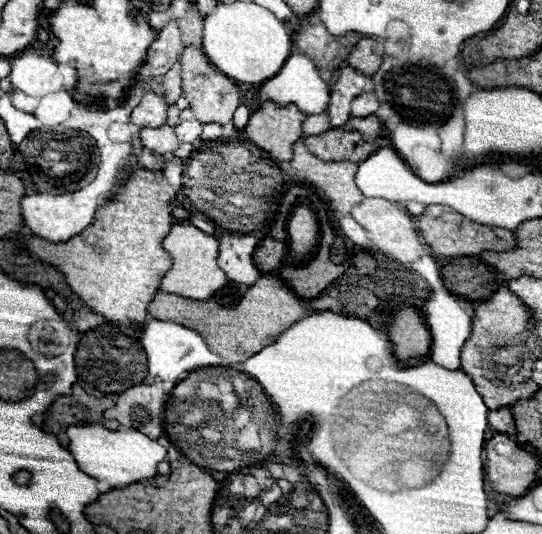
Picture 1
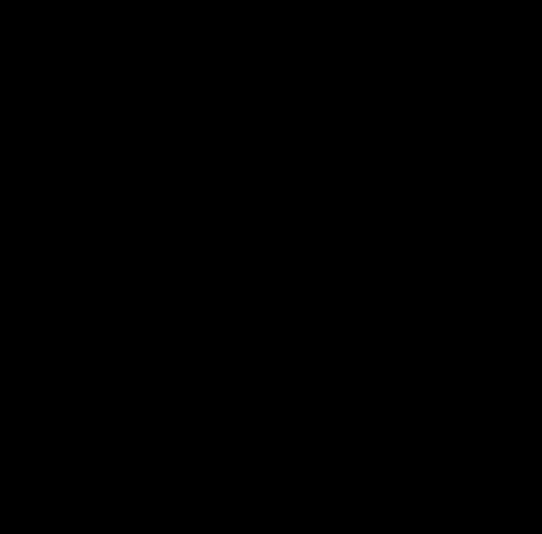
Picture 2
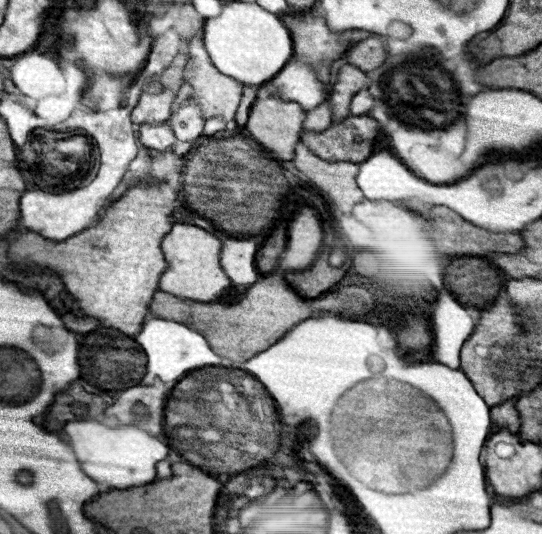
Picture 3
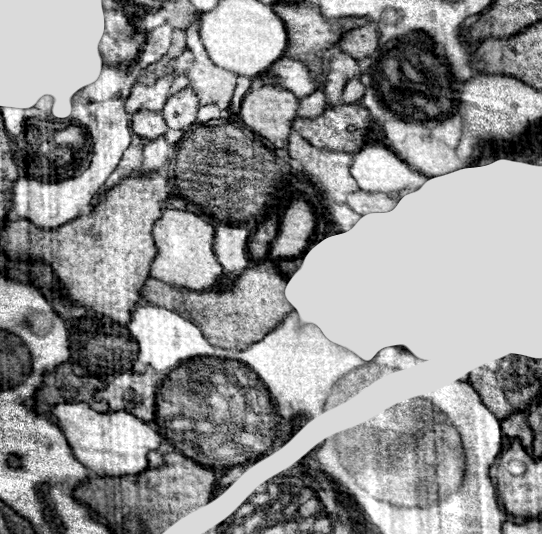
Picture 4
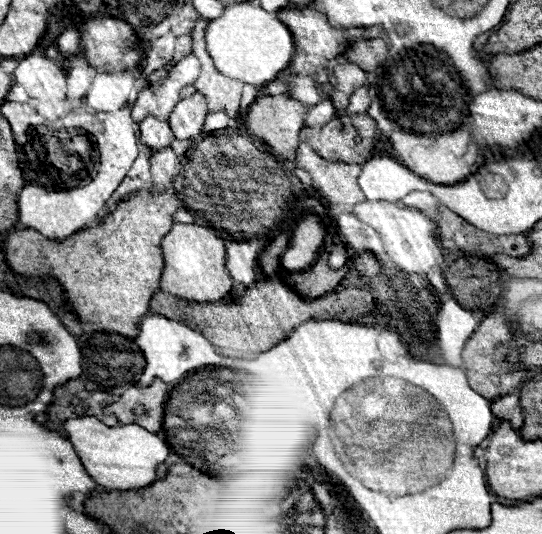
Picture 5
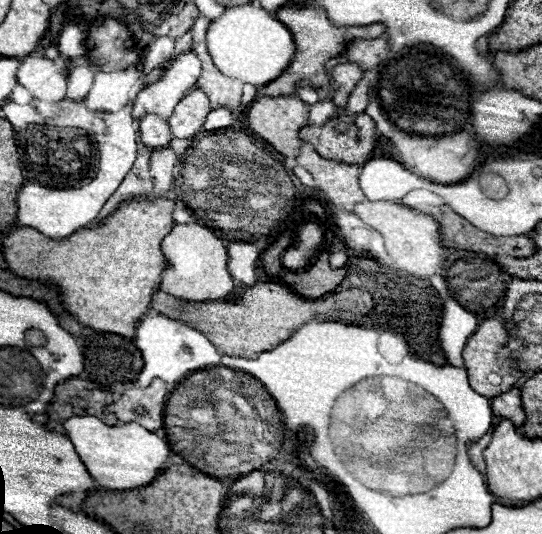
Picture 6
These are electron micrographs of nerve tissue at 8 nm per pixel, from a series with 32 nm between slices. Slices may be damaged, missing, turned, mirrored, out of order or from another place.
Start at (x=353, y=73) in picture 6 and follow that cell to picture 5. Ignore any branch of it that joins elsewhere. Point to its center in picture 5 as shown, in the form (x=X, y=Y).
(x=348, y=76)

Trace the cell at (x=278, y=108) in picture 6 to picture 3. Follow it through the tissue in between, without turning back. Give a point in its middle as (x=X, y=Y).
(x=278, y=125)

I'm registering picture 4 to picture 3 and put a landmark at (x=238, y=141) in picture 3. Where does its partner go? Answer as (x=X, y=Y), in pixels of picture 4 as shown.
(x=230, y=129)

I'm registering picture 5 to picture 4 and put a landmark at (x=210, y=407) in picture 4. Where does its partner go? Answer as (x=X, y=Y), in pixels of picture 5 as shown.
(x=216, y=416)

